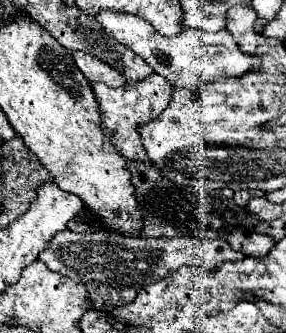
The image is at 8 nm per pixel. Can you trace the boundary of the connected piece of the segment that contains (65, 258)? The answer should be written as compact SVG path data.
M64 230L54 234L48 242L46 250L38 256L52 272L72 278L74 282L82 282L90 294L94 310L112 312L118 306L126 306L132 302L144 286L150 282L158 282L166 278L168 272L184 266L184 264L198 264L200 268L215 268L216 264L224 260L242 260L244 254L230 248L228 242L221 238L200 239L190 238L130 238L120 236L114 232L72 232Z

